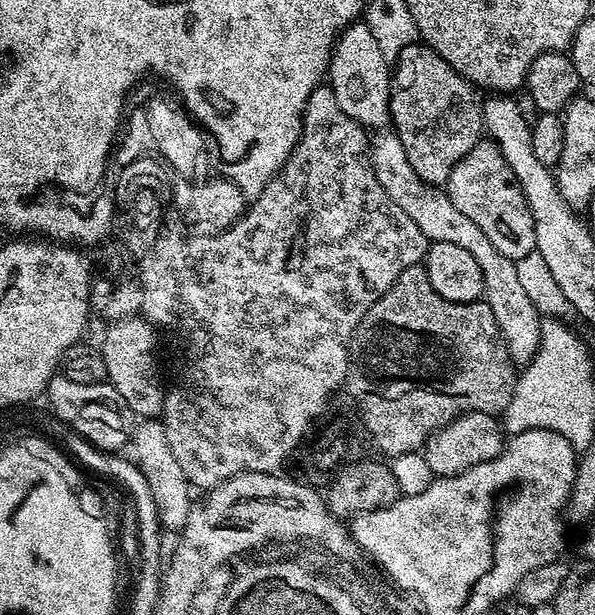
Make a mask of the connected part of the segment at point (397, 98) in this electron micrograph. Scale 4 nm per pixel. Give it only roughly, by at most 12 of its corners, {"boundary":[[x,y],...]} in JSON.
{"boundary":[[418,41],[389,118],[411,169],[448,184],[483,139],[478,92]]}

